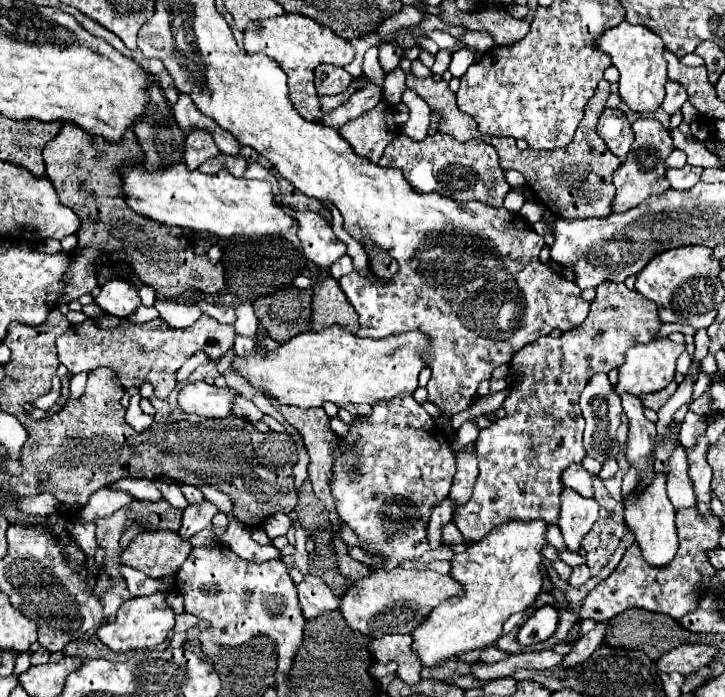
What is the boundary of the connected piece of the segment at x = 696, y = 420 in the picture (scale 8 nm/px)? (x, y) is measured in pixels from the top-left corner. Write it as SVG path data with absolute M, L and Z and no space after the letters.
M692 411L687 412L680 431L680 441L686 449L695 446L697 435L706 431L707 424L704 420L703 417Z

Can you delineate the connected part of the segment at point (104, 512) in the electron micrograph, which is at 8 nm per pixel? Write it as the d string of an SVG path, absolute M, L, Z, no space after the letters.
M103 487L101 491L95 491L89 497L89 503L75 515L75 521L87 523L87 521L95 521L97 517L113 515L117 509L129 505L131 501L133 501L133 497L129 493L119 491L119 489L111 489L111 487Z

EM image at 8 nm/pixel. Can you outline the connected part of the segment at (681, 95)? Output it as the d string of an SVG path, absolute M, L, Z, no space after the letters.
M667 83L667 95L665 95L663 103L661 103L661 109L665 113L669 113L669 115L675 115L675 113L681 111L685 101L687 101L685 89L681 85L677 85L677 83Z

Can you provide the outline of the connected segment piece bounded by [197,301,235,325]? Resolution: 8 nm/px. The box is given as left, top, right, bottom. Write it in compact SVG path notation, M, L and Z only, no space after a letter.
M199 301L197 305L201 307L203 313L215 317L219 323L225 323L225 325L235 323L235 309L231 309L231 307L213 307L213 305L207 305L203 301Z

